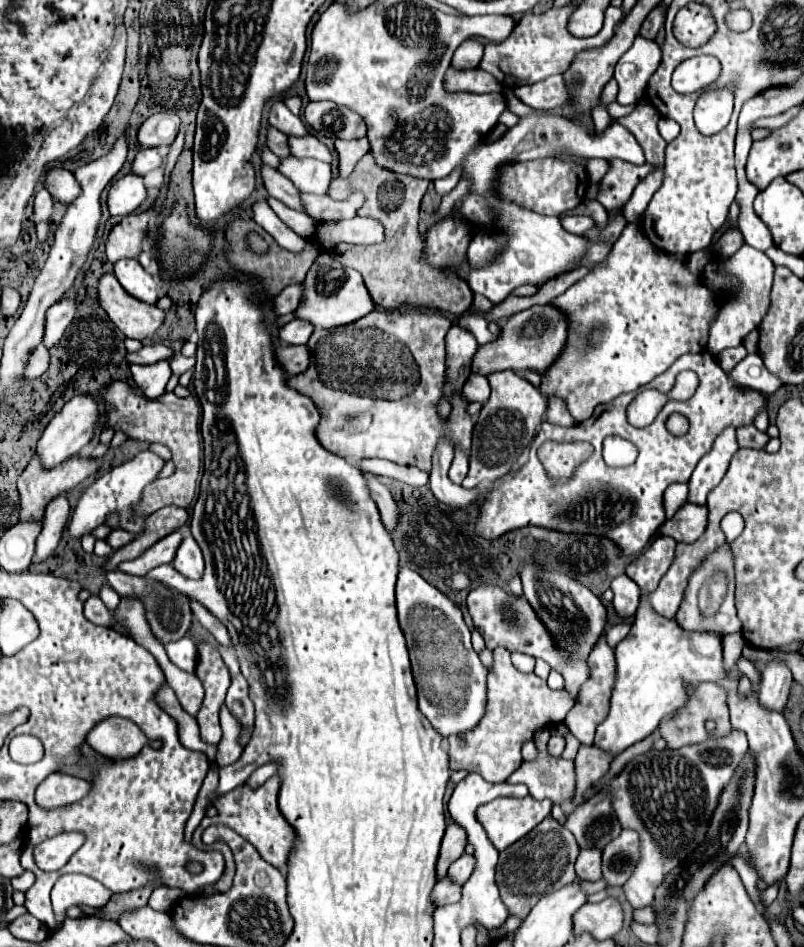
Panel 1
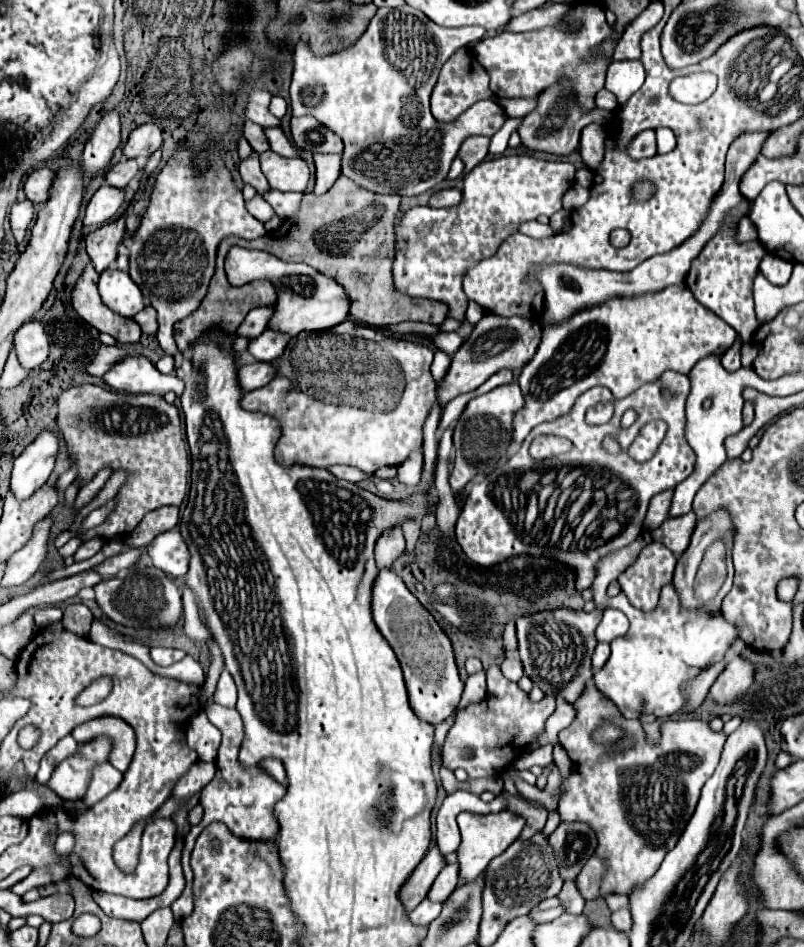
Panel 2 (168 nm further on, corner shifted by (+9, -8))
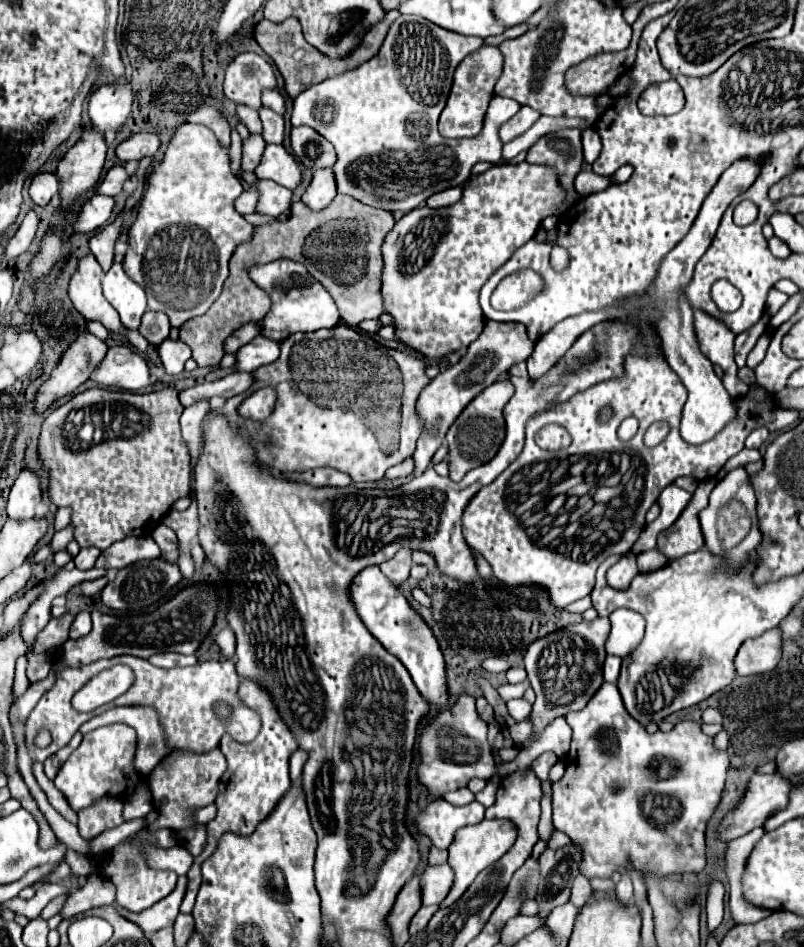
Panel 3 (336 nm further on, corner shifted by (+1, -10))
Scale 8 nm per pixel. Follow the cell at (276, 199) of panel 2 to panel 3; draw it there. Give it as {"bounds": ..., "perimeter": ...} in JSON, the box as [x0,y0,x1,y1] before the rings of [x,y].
{"bounds":[256,180,292,216],"perimeter":[[[256,180],[256,190],[260,194],[256,214],[278,216],[290,208],[292,192],[288,188],[282,188],[272,180]]]}

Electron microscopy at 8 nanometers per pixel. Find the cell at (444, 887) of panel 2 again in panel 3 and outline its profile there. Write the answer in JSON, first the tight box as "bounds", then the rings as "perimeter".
{"bounds":[422,864,454,906],"perimeter":[[[428,864],[422,872],[422,906],[440,904],[442,898],[446,898],[446,894],[450,892],[452,880],[454,874],[448,864]]]}

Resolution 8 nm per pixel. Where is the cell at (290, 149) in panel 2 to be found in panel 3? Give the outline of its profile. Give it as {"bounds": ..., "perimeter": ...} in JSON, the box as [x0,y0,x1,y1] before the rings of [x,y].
{"bounds":[260,106,284,144],"perimeter":[[[262,106],[260,108],[260,120],[262,120],[262,136],[266,142],[272,144],[282,144],[284,140],[284,120],[278,116],[274,110]]]}

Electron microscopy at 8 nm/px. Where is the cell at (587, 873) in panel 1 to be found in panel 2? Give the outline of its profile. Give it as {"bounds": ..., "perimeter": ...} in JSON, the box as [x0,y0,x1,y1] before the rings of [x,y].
{"bounds":[558,880,586,914],"perimeter":[[[566,880],[564,888],[562,888],[562,892],[558,896],[560,896],[562,906],[566,908],[566,912],[570,912],[570,914],[582,914],[586,900],[582,898],[582,894],[578,894],[578,886],[576,886],[574,880]]]}

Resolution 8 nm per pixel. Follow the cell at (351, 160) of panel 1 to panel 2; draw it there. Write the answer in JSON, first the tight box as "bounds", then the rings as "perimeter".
{"bounds":[314,154,342,194],"perimeter":[[[314,154],[316,162],[316,194],[328,192],[342,172],[342,154]]]}

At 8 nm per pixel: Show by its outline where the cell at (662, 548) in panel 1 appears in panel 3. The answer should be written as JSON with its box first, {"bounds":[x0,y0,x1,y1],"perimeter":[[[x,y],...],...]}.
{"bounds":[638,550,668,572],"perimeter":[[[648,550],[638,554],[638,570],[640,572],[652,572],[662,568],[668,562],[668,558],[664,554],[660,554],[658,550]]]}

